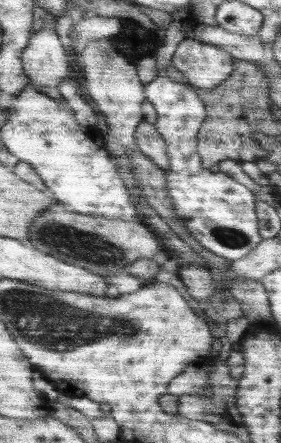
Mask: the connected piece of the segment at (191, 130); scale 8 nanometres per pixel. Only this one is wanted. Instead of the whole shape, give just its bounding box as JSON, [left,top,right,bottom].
[144,77,263,262]

